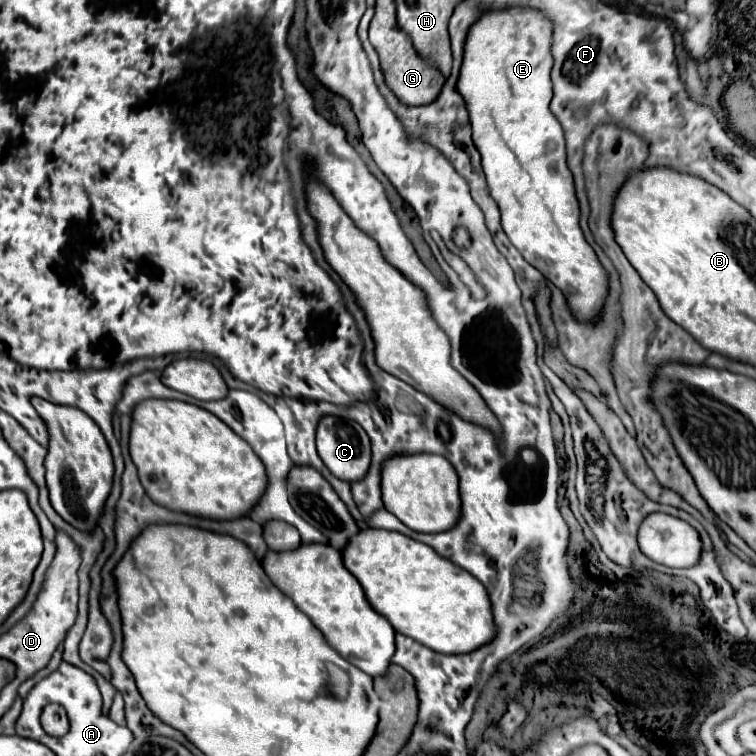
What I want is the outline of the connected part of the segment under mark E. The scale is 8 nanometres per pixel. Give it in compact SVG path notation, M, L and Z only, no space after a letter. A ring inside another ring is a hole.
M505 7L505 9L487 9L487 13L483 11L481 17L471 25L467 39L465 39L465 49L463 49L463 65L459 71L459 81L457 81L457 91L459 95L465 99L467 111L469 111L469 121L473 127L473 143L477 147L477 151L481 153L481 163L485 163L485 177L487 177L487 185L489 185L489 195L493 197L493 201L499 205L501 209L501 227L507 233L509 241L517 247L517 251L523 255L523 259L527 259L527 263L531 263L533 267L537 267L543 277L547 277L553 285L557 285L567 299L571 299L571 309L575 311L575 315L579 315L579 319L591 319L591 315L595 315L595 311L599 311L603 295L607 295L607 273L603 271L595 251L591 249L591 245L583 239L583 231L579 231L579 203L575 199L575 187L573 187L573 179L571 179L571 171L567 169L565 163L565 139L563 139L563 129L559 127L559 121L551 115L549 103L551 103L551 69L553 69L553 55L551 55L551 43L553 43L553 25L551 19L539 11L539 9L531 9L531 7Z

